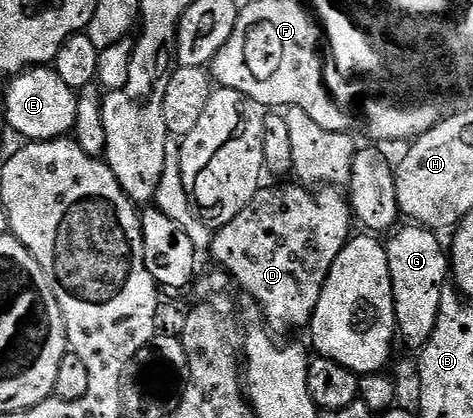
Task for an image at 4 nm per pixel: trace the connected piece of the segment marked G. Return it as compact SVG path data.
M405 223L388 238L390 241L385 245L387 263L391 271L397 331L400 340L405 340L413 351L420 350L421 346L431 339L435 323L439 319L441 292L451 277L449 254L446 246L441 246L437 237L440 236L434 230L423 225Z

